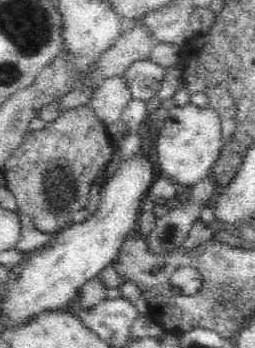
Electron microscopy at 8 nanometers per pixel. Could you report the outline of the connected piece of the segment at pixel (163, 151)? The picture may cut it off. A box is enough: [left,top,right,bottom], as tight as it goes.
[157,104,224,188]

